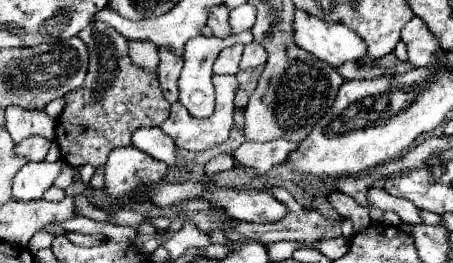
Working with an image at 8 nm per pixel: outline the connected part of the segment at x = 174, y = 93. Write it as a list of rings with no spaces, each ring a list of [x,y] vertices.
[[[158,50],[160,56],[160,64],[158,64],[158,80],[160,80],[160,88],[164,92],[164,98],[174,104],[178,100],[178,76],[182,72],[184,60],[182,56],[176,58],[176,54],[172,54],[172,50]]]

